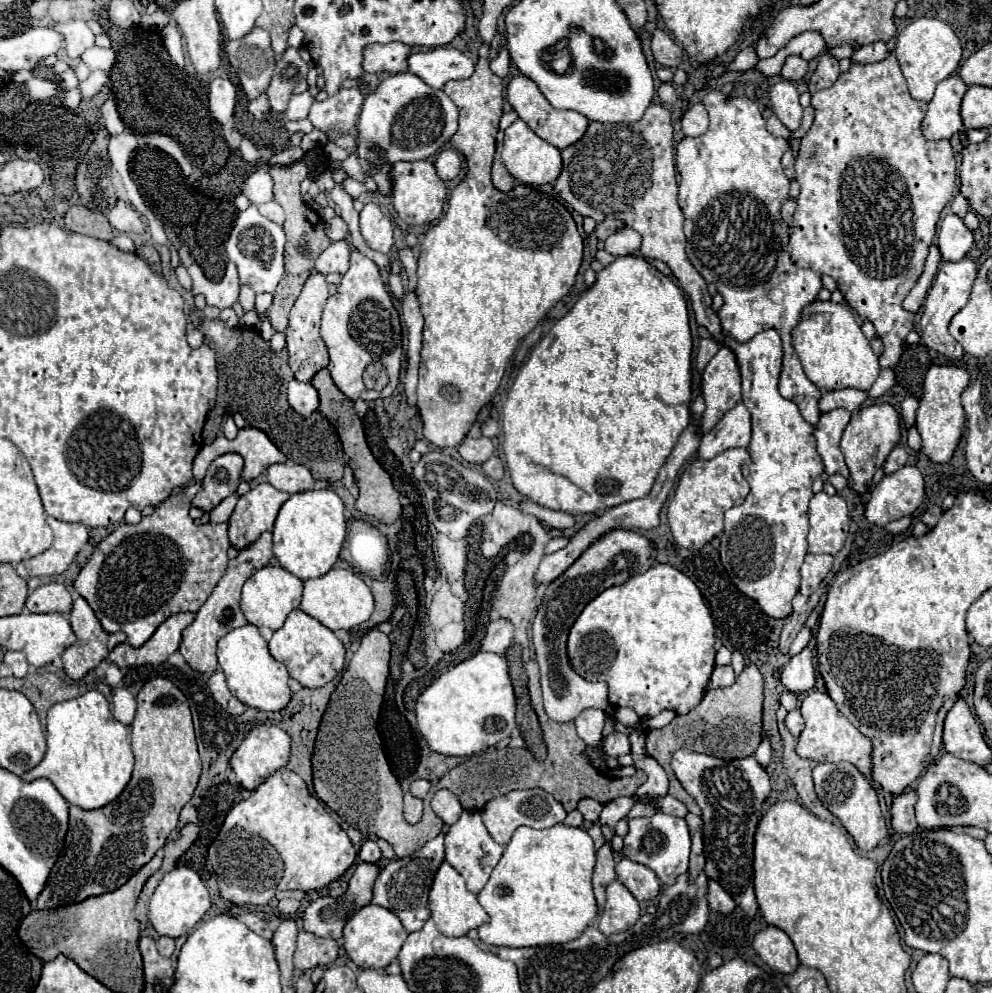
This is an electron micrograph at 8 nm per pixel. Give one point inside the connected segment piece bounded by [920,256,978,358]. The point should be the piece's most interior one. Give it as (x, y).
(949, 292)

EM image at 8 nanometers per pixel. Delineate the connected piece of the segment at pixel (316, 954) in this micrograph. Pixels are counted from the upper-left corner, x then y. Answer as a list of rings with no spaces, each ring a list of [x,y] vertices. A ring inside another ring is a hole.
[[[298,932],[294,968],[306,972],[316,966],[328,966],[338,958],[338,944],[332,938],[320,938],[310,932]]]

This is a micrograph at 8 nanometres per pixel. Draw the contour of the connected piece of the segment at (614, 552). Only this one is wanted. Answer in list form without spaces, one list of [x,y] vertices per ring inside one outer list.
[[[618,528],[618,530],[606,532],[594,544],[590,544],[582,552],[582,556],[546,588],[542,606],[538,608],[538,614],[532,624],[532,642],[536,648],[536,660],[540,664],[544,710],[554,722],[570,722],[586,708],[604,710],[610,704],[608,684],[588,682],[574,672],[568,660],[568,650],[566,650],[568,632],[590,600],[594,600],[606,588],[624,584],[632,576],[646,572],[654,562],[656,562],[656,552],[648,538],[632,530]]]

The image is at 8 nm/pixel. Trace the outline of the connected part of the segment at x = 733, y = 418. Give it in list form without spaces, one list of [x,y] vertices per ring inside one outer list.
[[[738,402],[732,410],[728,410],[720,422],[702,436],[698,456],[704,460],[714,458],[716,454],[728,448],[746,448],[750,444],[750,412],[744,402]]]

